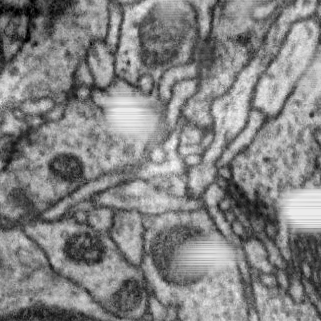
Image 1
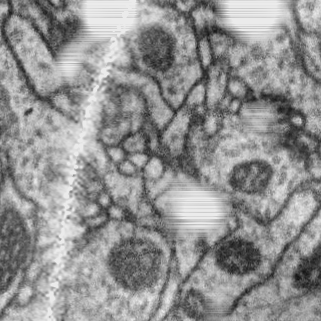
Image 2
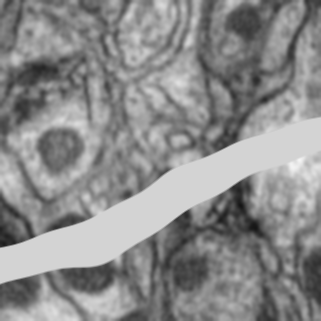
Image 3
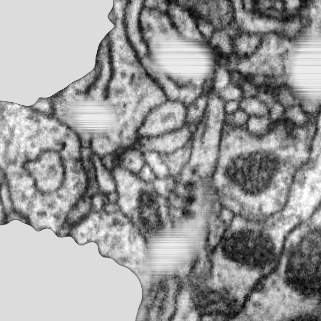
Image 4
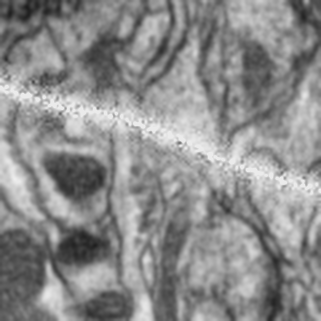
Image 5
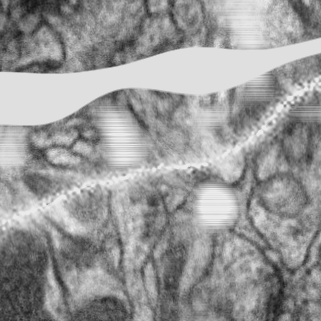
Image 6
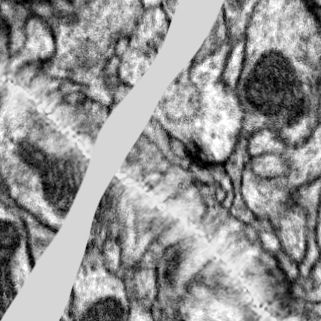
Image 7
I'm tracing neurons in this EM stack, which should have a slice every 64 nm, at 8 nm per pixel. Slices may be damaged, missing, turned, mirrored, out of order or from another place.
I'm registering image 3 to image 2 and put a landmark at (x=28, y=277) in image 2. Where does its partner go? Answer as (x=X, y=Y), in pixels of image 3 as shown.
(x=304, y=304)

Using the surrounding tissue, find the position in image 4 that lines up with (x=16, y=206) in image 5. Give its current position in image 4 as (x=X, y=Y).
(x=314, y=203)

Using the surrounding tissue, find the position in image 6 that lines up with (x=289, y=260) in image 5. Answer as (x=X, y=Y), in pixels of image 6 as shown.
(x=290, y=269)

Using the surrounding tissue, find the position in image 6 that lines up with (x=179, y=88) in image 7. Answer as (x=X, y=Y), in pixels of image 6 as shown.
(x=173, y=127)

